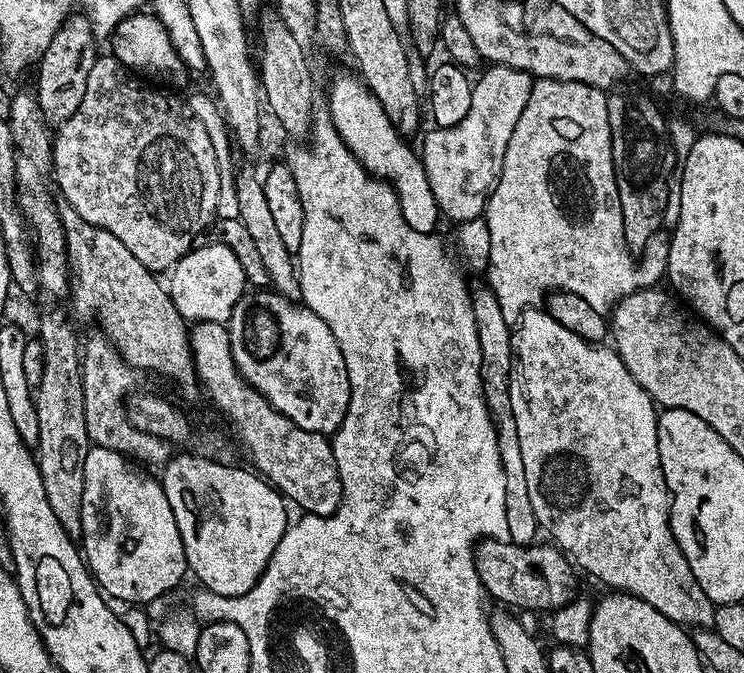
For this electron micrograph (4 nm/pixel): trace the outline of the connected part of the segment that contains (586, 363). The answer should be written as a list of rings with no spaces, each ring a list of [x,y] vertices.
[[[530,306],[521,314],[512,334],[512,369],[510,370],[510,406],[514,414],[514,422],[518,422],[518,446],[522,446],[522,462],[526,469],[526,486],[530,490],[530,502],[534,506],[536,523],[553,536],[555,547],[569,557],[581,573],[589,572],[596,580],[609,584],[609,589],[620,594],[637,596],[642,602],[650,602],[658,614],[666,614],[675,624],[689,626],[693,629],[712,628],[714,605],[698,586],[698,578],[694,578],[694,570],[690,570],[690,562],[682,554],[678,542],[672,533],[670,523],[670,497],[668,487],[662,474],[660,455],[658,454],[658,415],[657,405],[652,396],[626,370],[620,353],[611,347],[604,348],[603,343],[592,344],[578,334],[573,334],[562,326],[562,322],[554,322],[543,307]]]

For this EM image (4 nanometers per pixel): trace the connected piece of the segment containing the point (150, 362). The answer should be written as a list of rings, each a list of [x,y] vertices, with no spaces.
[[[61,203],[59,205],[60,220],[64,224],[64,237],[68,243],[68,267],[70,269],[70,297],[76,312],[80,316],[96,316],[100,323],[99,331],[120,351],[130,367],[144,372],[157,372],[184,388],[197,387],[196,361],[192,358],[192,341],[190,328],[184,317],[178,314],[176,302],[168,295],[168,289],[159,284],[157,273],[151,272],[110,230],[102,230],[86,218],[82,218],[74,210],[74,206]]]

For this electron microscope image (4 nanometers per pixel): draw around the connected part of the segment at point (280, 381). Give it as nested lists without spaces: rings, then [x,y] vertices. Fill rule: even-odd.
[[[256,290],[245,294],[234,306],[228,319],[227,330],[230,350],[234,354],[240,376],[258,394],[262,394],[290,422],[302,426],[302,430],[317,432],[323,436],[336,432],[346,418],[350,406],[350,378],[346,374],[346,362],[338,346],[338,338],[330,334],[330,326],[318,314],[314,314],[303,303],[287,300],[273,290]]]

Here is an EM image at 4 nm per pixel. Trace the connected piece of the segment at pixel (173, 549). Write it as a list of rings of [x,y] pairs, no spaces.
[[[95,446],[89,447],[84,469],[86,482],[82,486],[82,530],[78,536],[82,541],[82,555],[92,575],[96,577],[97,585],[113,601],[123,602],[156,600],[166,595],[171,588],[178,587],[180,579],[188,572],[188,559],[163,483],[157,477],[155,480],[147,476],[143,467],[137,466],[121,452]]]

